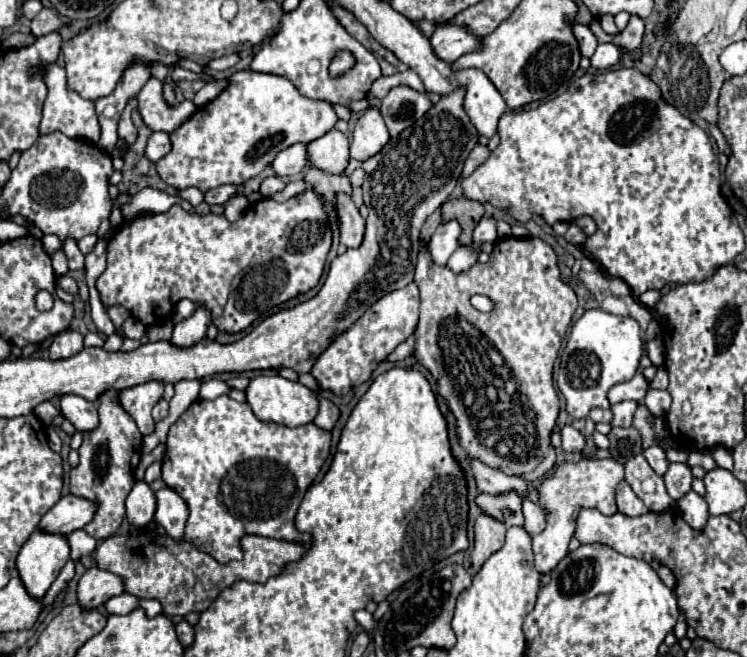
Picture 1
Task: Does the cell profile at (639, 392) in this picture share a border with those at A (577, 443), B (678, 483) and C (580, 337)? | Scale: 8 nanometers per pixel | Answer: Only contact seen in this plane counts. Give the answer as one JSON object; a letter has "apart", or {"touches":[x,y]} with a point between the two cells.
{"A":"apart","B":"apart","C":{"touches":[619,382]}}

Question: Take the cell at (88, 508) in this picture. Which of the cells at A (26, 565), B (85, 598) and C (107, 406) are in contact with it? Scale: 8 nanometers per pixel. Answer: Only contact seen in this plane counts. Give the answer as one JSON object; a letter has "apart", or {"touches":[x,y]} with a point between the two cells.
{"A":{"touches":[52,532]},"B":"apart","C":{"touches":[94,510]}}

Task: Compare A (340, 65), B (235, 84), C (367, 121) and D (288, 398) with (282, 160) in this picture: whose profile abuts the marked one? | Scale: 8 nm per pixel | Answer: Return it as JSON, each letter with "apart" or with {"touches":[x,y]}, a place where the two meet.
{"A":"apart","B":{"touches":[285,148]},"C":"apart","D":"apart"}

